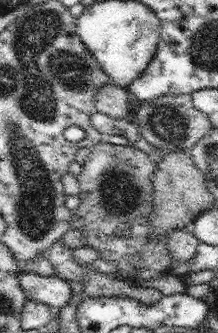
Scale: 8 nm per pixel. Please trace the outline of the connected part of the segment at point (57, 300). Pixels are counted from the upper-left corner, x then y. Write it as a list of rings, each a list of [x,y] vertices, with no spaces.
[[[34,272],[21,273],[19,284],[29,300],[41,301],[52,309],[62,309],[72,297],[68,281],[57,275],[40,277]]]

